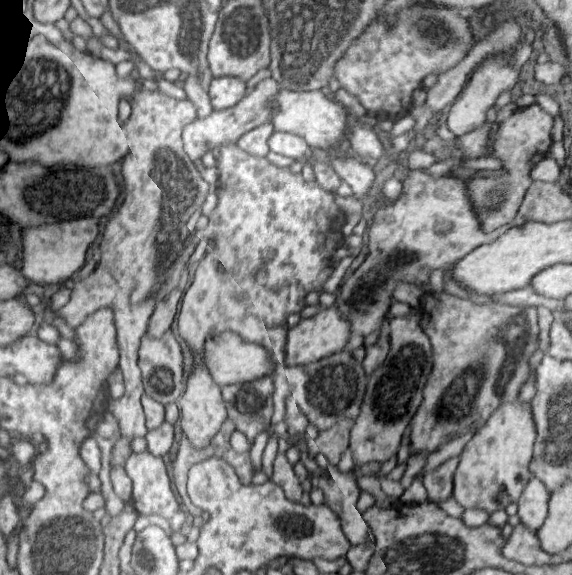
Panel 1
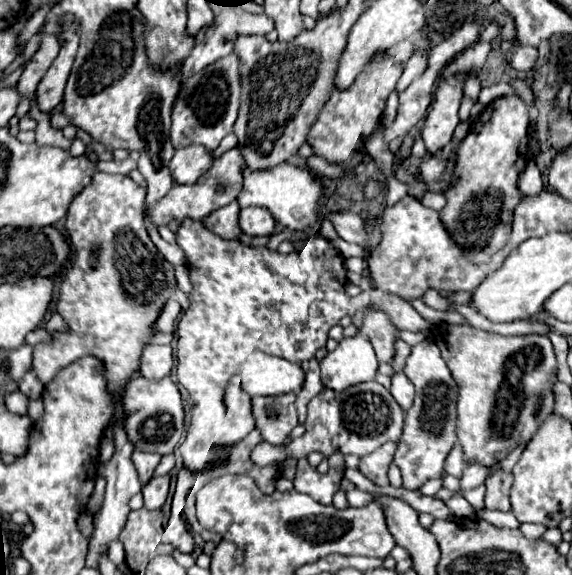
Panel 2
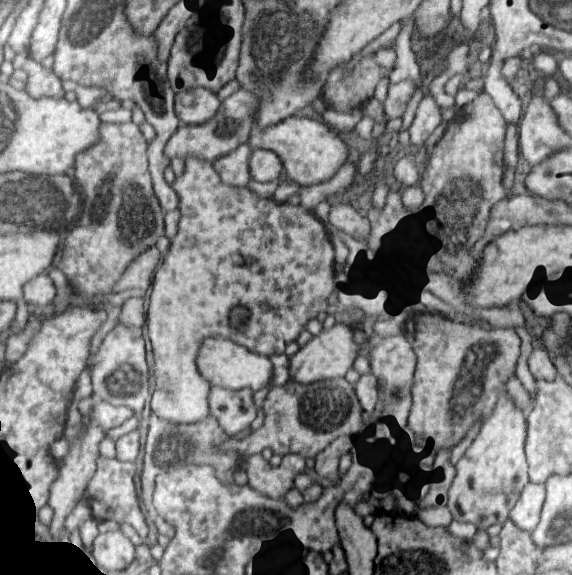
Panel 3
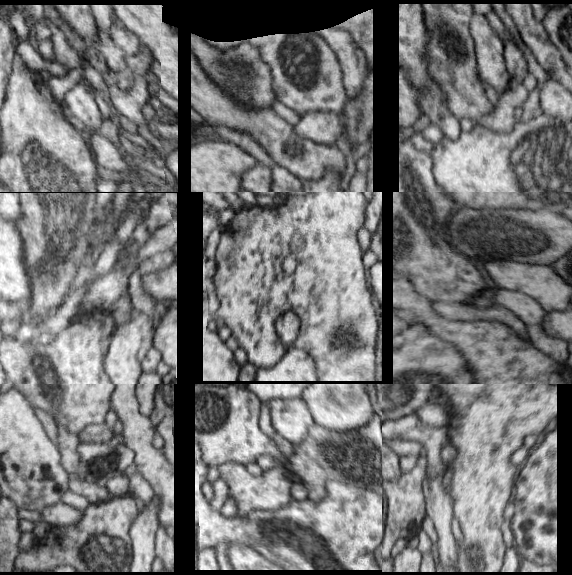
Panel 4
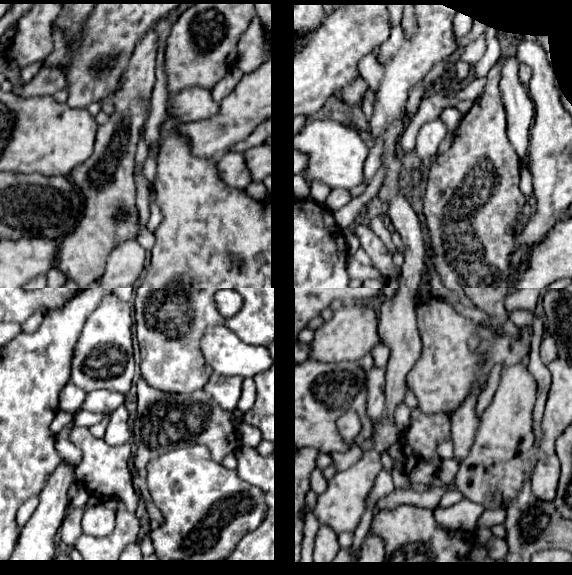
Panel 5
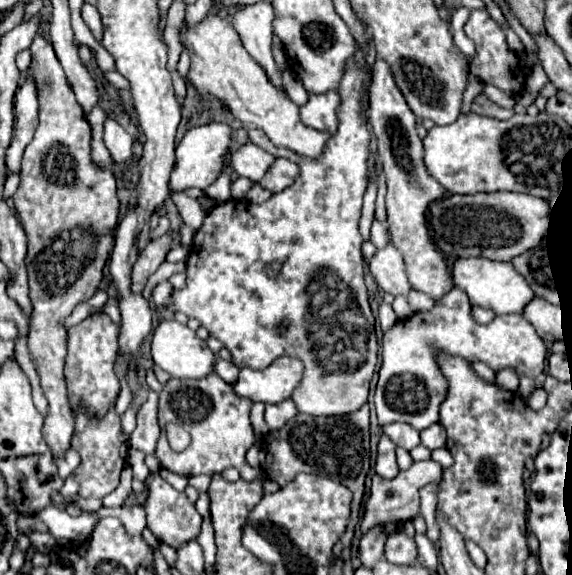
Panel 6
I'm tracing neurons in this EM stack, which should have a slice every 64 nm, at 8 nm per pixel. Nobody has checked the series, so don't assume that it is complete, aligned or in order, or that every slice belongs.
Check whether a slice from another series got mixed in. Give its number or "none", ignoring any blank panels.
none

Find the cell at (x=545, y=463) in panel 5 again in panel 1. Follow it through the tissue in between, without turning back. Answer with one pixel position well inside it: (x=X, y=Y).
(x=533, y=506)

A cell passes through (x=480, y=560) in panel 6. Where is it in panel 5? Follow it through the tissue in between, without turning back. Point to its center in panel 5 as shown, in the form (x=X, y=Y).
(x=25, y=513)

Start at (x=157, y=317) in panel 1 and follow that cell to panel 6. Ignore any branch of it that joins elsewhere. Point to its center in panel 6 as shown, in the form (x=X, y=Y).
(x=386, y=318)

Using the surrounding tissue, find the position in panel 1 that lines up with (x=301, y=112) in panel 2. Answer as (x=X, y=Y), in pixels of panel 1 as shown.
(x=338, y=49)

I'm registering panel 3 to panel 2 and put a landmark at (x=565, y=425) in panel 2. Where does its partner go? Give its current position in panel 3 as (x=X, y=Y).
(x=514, y=424)

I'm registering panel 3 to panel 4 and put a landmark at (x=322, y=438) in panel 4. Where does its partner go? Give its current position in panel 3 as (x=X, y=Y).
(x=208, y=423)

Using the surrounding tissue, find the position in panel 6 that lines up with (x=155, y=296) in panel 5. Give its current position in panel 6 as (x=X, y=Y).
(x=358, y=328)

